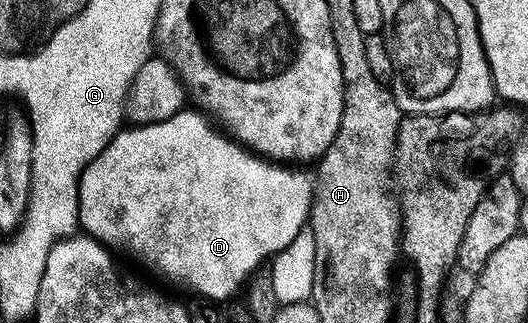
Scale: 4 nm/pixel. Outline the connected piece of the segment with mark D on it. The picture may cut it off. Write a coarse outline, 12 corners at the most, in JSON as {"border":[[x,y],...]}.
{"border":[[207,114],[125,126],[79,226],[228,299],[314,179]]}

